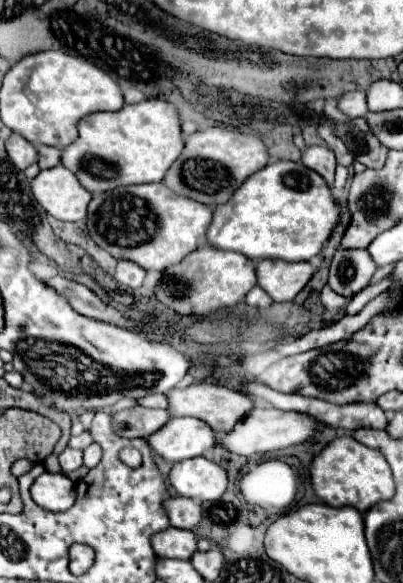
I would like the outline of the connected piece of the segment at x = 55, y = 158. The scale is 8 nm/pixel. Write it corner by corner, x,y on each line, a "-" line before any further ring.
39,146
39,168
53,168
61,164
61,150
59,148
51,148
51,146

